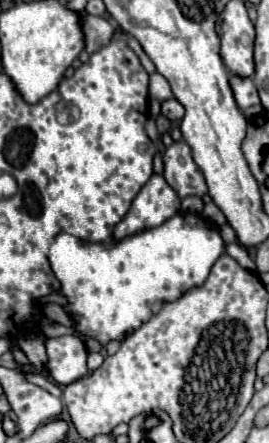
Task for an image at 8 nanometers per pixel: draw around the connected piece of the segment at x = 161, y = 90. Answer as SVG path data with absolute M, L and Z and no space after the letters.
M153 73L151 75L151 81L149 81L149 97L151 99L157 99L157 101L167 101L173 97L173 91L171 91L171 85L169 81L159 75L159 73Z

